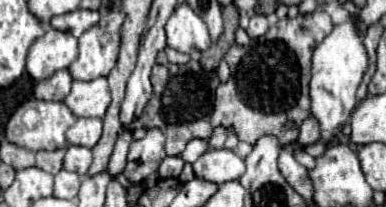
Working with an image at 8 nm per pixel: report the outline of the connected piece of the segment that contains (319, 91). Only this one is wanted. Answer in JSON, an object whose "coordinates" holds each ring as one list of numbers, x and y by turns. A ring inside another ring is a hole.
{"coordinates":[[349,16,345,22,335,24,333,32,317,44,313,52,313,66,311,66,311,114,321,122,321,142,331,142,341,124,351,118,351,112,357,106,355,92,363,80,363,74,369,68,369,56,363,44,363,30,357,28,355,16]]}

